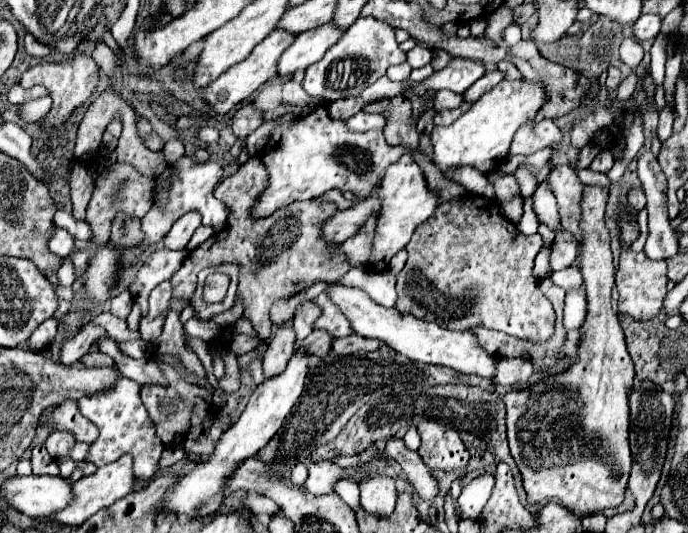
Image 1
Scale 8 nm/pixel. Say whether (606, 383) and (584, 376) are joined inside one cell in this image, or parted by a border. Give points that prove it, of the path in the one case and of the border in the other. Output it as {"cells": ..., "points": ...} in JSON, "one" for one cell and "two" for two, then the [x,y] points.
{"cells":"one","points":[[602,389],[597,397],[593,391],[588,378]]}

